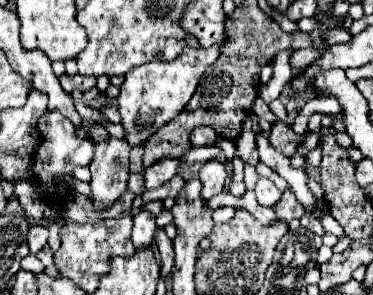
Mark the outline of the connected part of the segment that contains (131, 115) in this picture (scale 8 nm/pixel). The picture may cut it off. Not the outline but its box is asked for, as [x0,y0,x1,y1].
[117,46,219,146]

